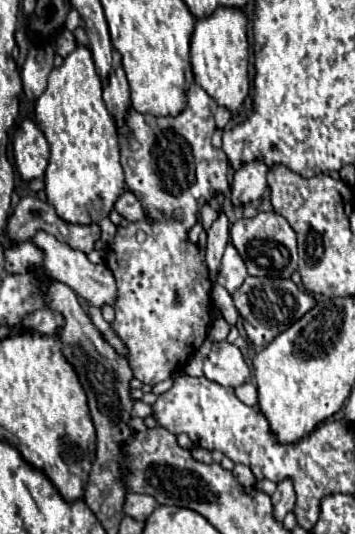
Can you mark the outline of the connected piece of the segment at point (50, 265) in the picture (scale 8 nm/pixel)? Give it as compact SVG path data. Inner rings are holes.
M38 231L32 239L32 245L36 245L42 255L44 255L44 263L42 269L52 277L58 279L62 283L66 283L70 289L74 289L78 295L82 295L90 305L102 307L102 303L114 303L114 293L116 293L116 283L114 283L114 275L106 265L94 265L88 261L88 257L84 253L78 253L76 249L70 249L70 245L66 245L64 241L58 241L54 235L46 233L46 231Z

